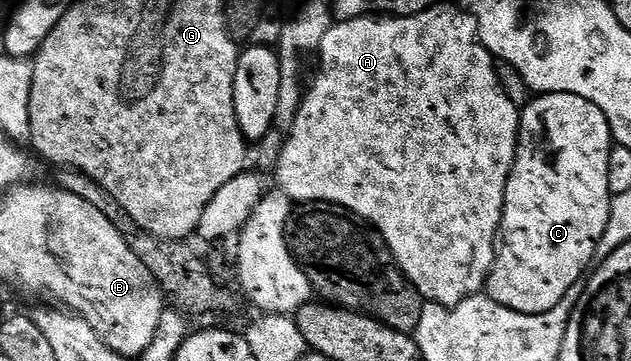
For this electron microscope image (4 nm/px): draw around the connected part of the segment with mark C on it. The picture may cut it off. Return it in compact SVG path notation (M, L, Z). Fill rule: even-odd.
M541 93L523 106L516 158L506 183L496 259L486 282L486 295L494 303L526 315L549 313L570 296L571 289L575 290L593 268L598 239L602 239L602 231L606 231L610 219L613 195L608 167L613 144L606 115L590 99L582 99L582 95Z

